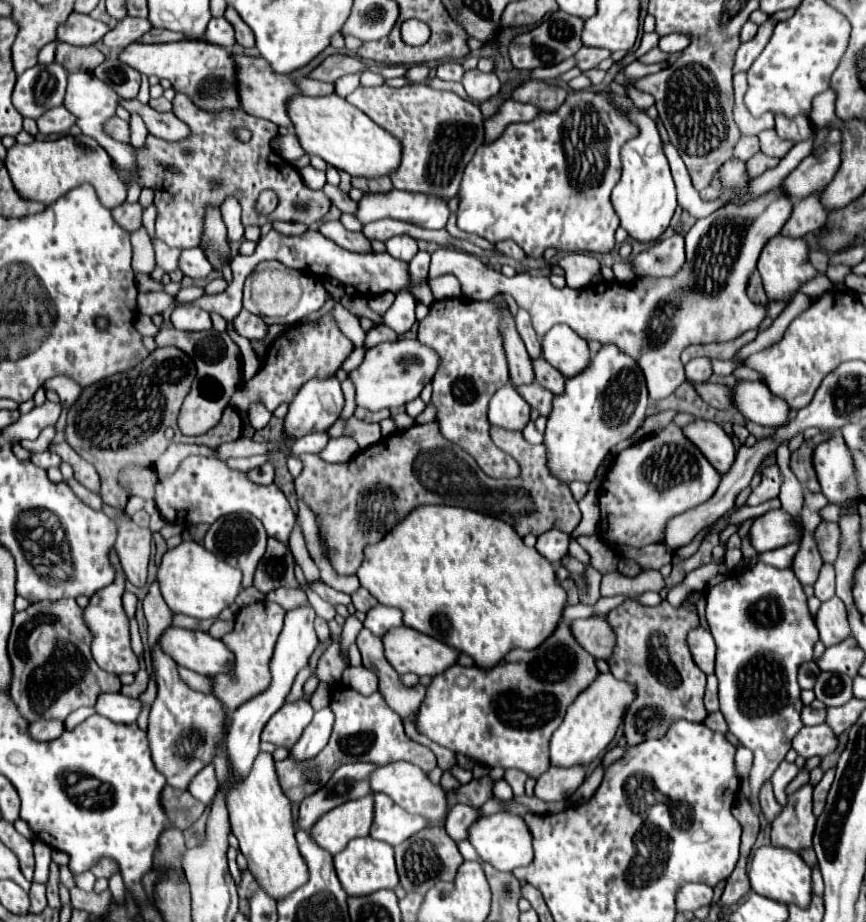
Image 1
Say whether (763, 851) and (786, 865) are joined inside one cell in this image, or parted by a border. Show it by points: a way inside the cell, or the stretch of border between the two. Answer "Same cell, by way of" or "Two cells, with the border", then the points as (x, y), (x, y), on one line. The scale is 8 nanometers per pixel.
Same cell, by way of (775, 858)

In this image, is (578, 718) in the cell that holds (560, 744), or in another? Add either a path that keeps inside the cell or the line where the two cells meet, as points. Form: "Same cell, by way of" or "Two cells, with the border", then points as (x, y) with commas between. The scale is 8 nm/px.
Same cell, by way of (567, 743)

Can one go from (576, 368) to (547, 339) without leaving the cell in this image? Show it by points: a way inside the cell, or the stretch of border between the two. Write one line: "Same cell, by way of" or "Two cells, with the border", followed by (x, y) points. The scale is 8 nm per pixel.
Same cell, by way of (562, 350)

